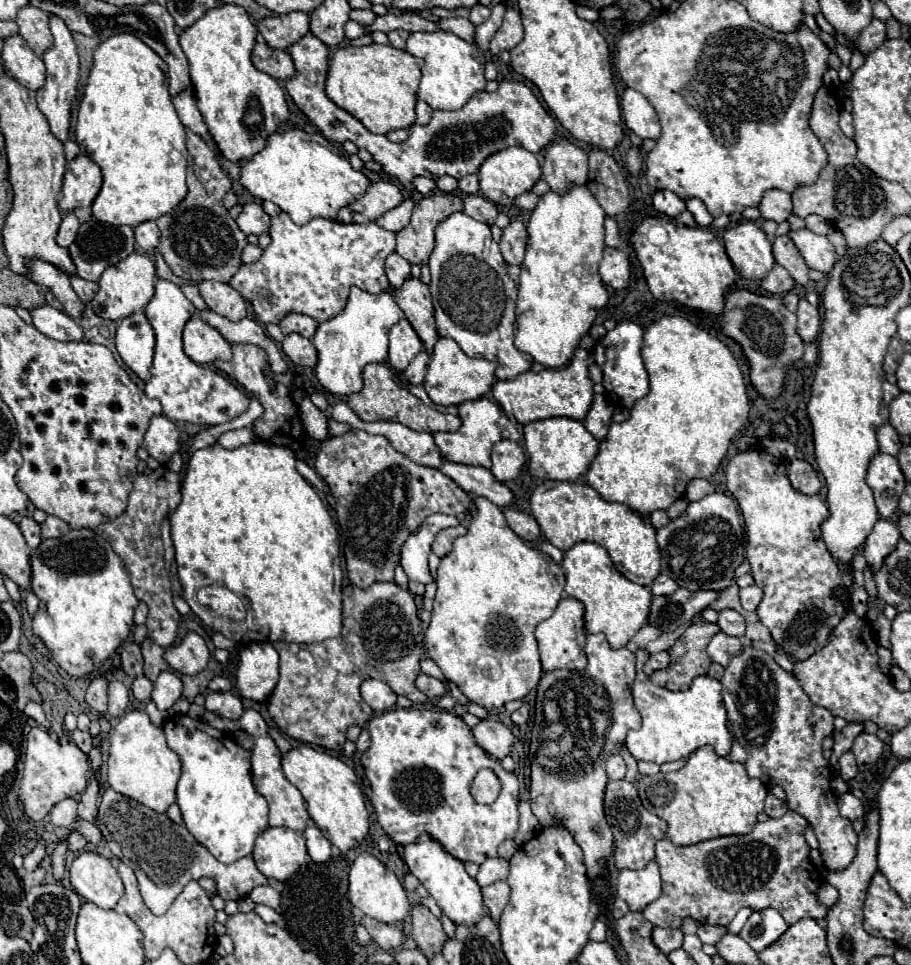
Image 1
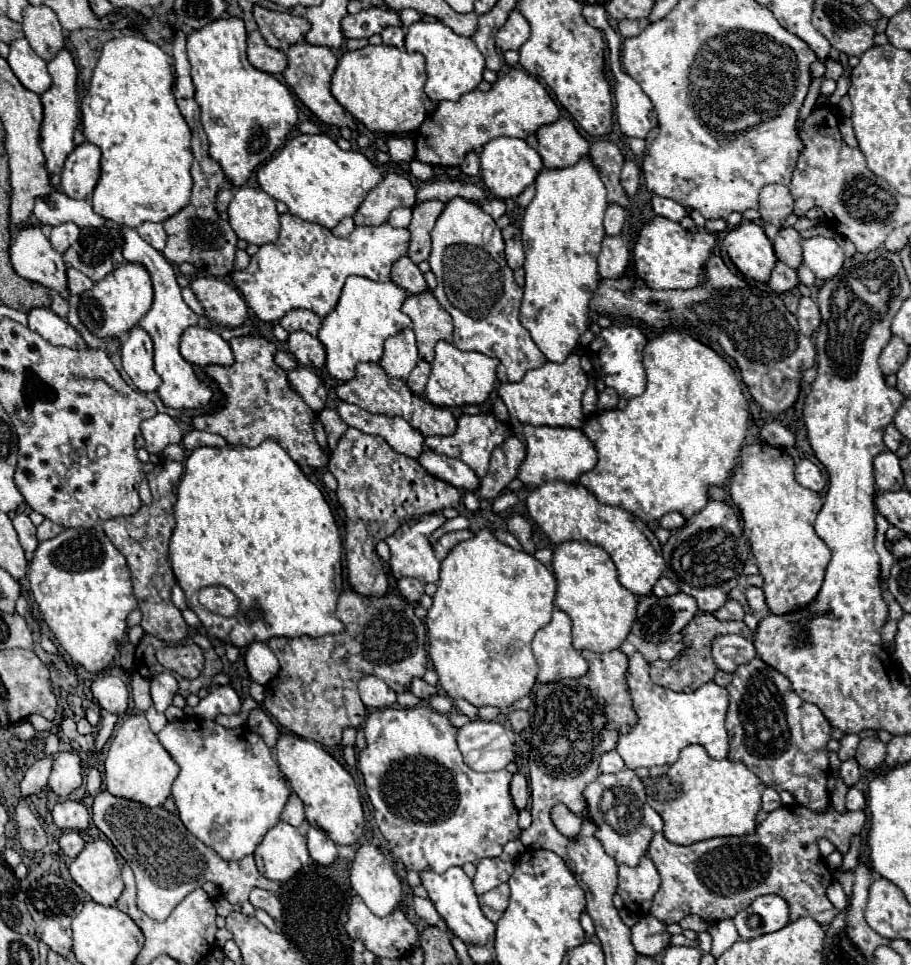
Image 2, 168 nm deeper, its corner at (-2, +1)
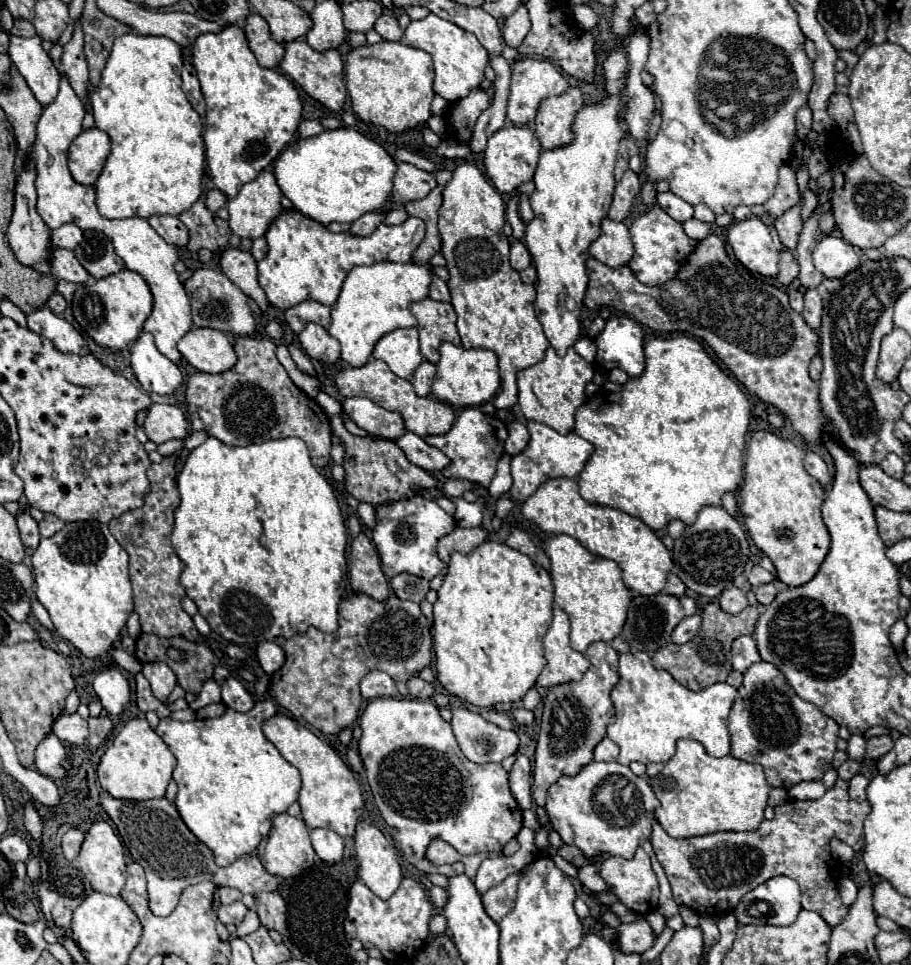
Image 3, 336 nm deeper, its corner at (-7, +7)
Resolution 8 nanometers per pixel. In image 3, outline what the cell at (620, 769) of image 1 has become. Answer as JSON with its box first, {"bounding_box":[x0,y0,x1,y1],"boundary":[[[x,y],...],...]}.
{"bounding_box":[595,738,619,762],"boundary":[[[603,738],[595,748],[595,762],[613,762],[619,758],[619,746],[609,738]]]}

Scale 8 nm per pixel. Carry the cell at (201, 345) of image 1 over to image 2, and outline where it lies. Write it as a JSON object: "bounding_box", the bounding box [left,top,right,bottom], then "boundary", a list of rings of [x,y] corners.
{"bounding_box":[180,326,234,368],"boundary":[[[192,326],[182,334],[180,354],[190,364],[206,368],[210,364],[230,366],[234,364],[234,356],[230,344],[214,330]]]}

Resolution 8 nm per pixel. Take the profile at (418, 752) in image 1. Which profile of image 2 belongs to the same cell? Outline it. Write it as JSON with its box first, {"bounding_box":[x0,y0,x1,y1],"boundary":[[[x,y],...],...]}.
{"bounding_box":[358,706,520,872],"boundary":[[[416,706],[416,708],[380,708],[368,714],[366,718],[366,726],[364,726],[364,736],[366,736],[366,746],[360,750],[358,754],[358,768],[364,776],[364,784],[366,784],[366,792],[370,796],[370,802],[374,806],[374,818],[376,824],[382,832],[382,836],[388,840],[388,844],[392,846],[392,852],[402,860],[402,864],[406,866],[406,870],[414,870],[414,872],[422,872],[422,870],[432,870],[432,872],[446,872],[452,866],[464,866],[466,862],[478,864],[482,858],[494,858],[502,854],[502,848],[506,842],[516,840],[520,836],[520,828],[518,828],[518,810],[512,804],[510,798],[510,772],[508,770],[500,770],[500,772],[474,772],[470,770],[464,760],[462,754],[458,752],[456,746],[456,728],[450,724],[450,720],[444,714],[438,714],[436,710],[432,710],[430,706]]]}

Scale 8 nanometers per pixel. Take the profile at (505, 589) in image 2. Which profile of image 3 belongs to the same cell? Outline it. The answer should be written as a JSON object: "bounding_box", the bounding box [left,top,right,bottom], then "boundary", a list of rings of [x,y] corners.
{"bounding_box":[433,542,553,708],"boundary":[[[483,542],[477,548],[473,548],[473,552],[469,552],[469,554],[459,554],[459,552],[451,554],[449,574],[445,576],[443,586],[439,588],[437,602],[433,604],[433,650],[435,650],[435,668],[437,668],[435,672],[437,672],[439,682],[443,684],[443,688],[449,694],[463,698],[477,708],[491,708],[497,702],[517,702],[517,700],[521,700],[527,694],[527,690],[535,686],[537,676],[541,674],[541,670],[547,664],[545,656],[543,656],[541,640],[551,626],[551,618],[553,618],[553,580],[551,580],[551,574],[545,568],[541,568],[539,564],[535,564],[531,558],[527,558],[523,552],[511,548],[503,542]]]}

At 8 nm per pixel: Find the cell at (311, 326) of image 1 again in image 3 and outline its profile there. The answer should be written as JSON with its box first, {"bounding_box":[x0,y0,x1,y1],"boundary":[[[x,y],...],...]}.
{"bounding_box":[285,300,331,334],"boundary":[[[313,300],[301,302],[301,304],[297,304],[297,306],[293,306],[293,308],[289,308],[285,312],[285,320],[287,320],[289,328],[293,332],[297,332],[297,334],[309,322],[315,322],[315,324],[319,324],[323,328],[329,328],[329,324],[331,324],[331,308],[321,304],[321,302],[313,302]]]}

